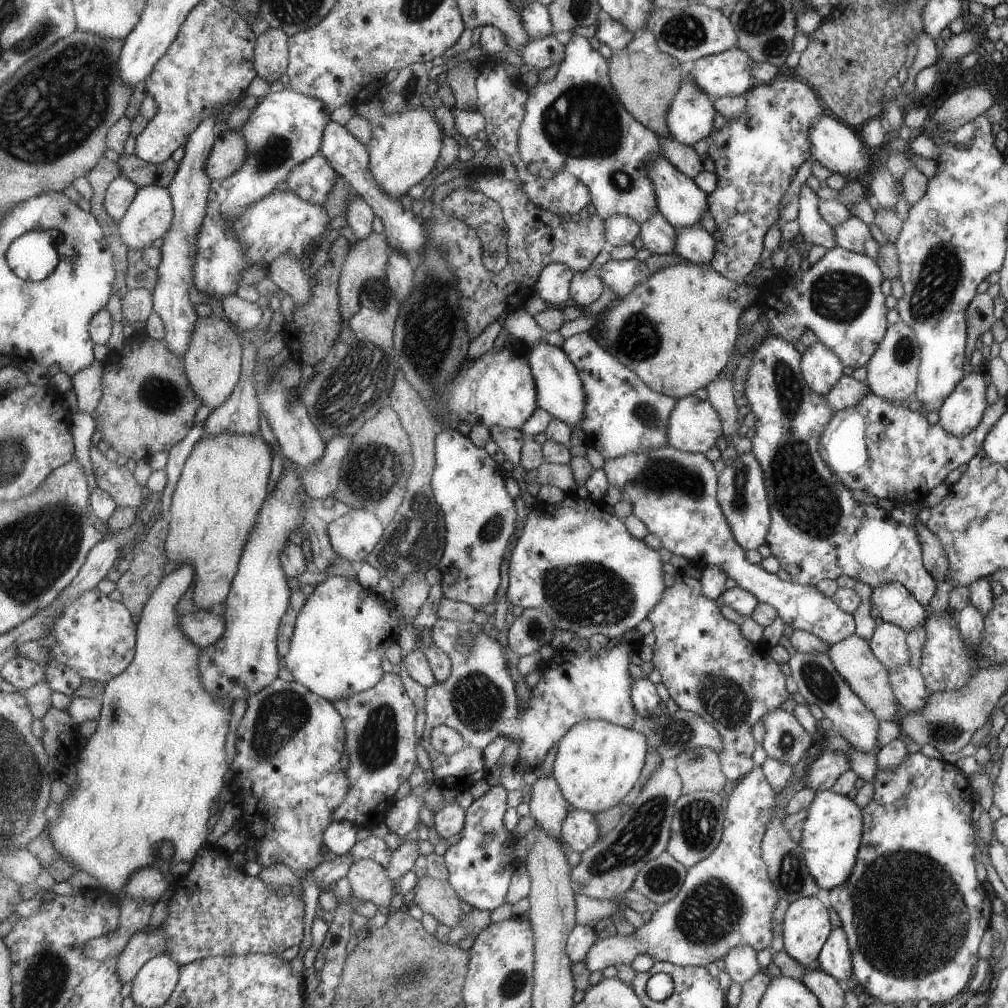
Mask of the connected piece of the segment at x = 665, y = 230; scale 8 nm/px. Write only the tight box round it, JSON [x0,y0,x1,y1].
[639,212,675,254]

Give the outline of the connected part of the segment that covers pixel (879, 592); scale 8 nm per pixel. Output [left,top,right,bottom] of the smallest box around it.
[870,582,928,634]

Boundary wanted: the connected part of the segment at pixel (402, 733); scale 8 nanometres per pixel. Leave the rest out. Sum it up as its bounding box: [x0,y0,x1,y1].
[333,673,415,829]

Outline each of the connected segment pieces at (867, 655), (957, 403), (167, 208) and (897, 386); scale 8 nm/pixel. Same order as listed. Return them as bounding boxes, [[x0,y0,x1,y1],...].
[[826,634,902,721],[938,372,985,438],[120,187,174,249],[863,320,921,403]]

